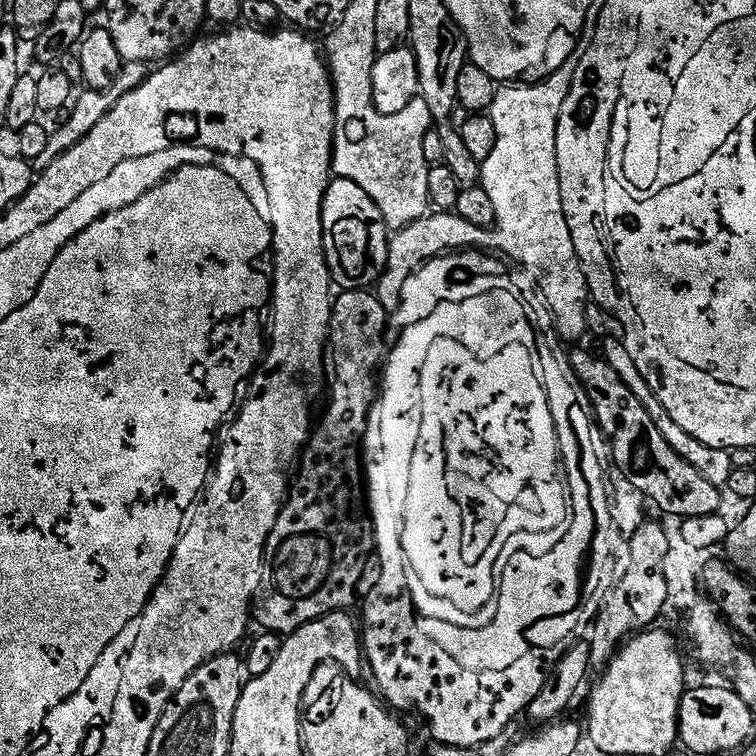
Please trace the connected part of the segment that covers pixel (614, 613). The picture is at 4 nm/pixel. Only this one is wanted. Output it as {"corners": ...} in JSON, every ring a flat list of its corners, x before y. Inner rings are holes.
{"corners":[[644,522,630,536,629,544,632,563,624,575,624,583,612,595,611,600,608,600,608,607,600,617,599,624,590,629,592,640,587,641,587,646,592,668,596,670,604,670,629,637,651,629,657,623,655,620,665,615,667,582,664,577,664,559,667,558,669,549,662,523]]}

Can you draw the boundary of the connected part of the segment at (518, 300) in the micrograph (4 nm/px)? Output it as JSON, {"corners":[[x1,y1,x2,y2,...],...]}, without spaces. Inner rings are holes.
{"corners":[[574,51,574,52,572,52,572,54,571,54,571,56,570,56,570,58,568,58,568,59,567,59,567,60,566,60,566,62,564,62,564,63,563,63,563,64,562,64,562,66,560,66,560,67,559,67,559,68,558,68,558,70,556,70,556,71,554,71,554,72,552,72,552,73,551,73,551,75,549,75,549,76,548,76,548,77,545,77,545,78,544,78,544,79,543,79,543,80,541,80,541,81,539,81,539,82,538,82,538,83,535,83,535,84,508,84,508,85,505,85,505,86,502,86,502,87,499,87,499,88,498,88,498,89,497,89,497,92,496,92,496,94,495,94,495,98,494,98,494,100,493,100,493,102,492,102,492,104,491,104,491,106,490,106,490,108,489,108,489,111,488,111,488,115,489,115,489,118,490,118,490,120,491,120,491,122,493,122,493,123,494,123,494,128,495,128,495,142,494,142,494,150,490,150,490,158,486,158,486,159,485,159,485,160,484,160,484,161,482,161,482,163,481,163,481,165,480,165,480,182,479,182,479,187,481,187,481,188,484,188,484,189,485,189,485,190,486,190,486,194,490,194,490,202,494,202,494,214,495,214,495,215,496,215,496,223,495,223,495,225,494,225,494,228,495,228,495,231,493,231,493,232,491,232,491,231,489,231,489,229,487,229,487,228,474,228,474,227,471,227,471,226,459,226,459,227,460,227,460,228,452,228,452,220,453,220,453,217,452,217,452,216,451,216,451,215,448,215,448,214,436,214,436,215,433,215,433,216,431,216,431,215,426,215,426,216,424,216,424,217,422,217,422,218,421,218,421,220,415,220,415,221,414,221,414,222,410,222,410,223,409,223,409,224,407,224,407,226,406,226,406,227,405,227,405,228,397,228,397,229,395,229,395,231,393,231,393,232,392,232,392,233,391,233,391,236,390,236,390,239,389,239,389,242,388,242,388,257,387,257,387,258,386,258,386,266,385,266,385,267,384,267,384,269,383,269,383,270,382,270,382,274,381,274,381,275,380,275,380,279,379,279,379,280,377,280,377,281,376,281,376,283,375,283,375,285,374,285,374,291,375,291,375,294,376,294,376,297,377,297,377,298,378,298,378,302,382,302,382,306,383,306,383,307,384,307,384,308,385,308,385,310,387,310,387,311,388,311,388,312,389,312,389,314,392,314,392,313,395,313,395,308,396,308,396,307,398,307,398,306,399,306,399,307,401,307,401,304,402,304,402,301,401,301,401,296,402,296,402,294,403,294,403,287,404,287,404,286,406,286,406,287,407,287,407,288,408,288,408,292,432,292,432,302,431,302,431,303,429,303,429,306,428,306,428,308,429,308,429,311,431,311,431,312,434,312,434,313,437,313,437,314,438,314,438,318,434,318,434,320,432,320,432,319,431,319,431,318,430,318,430,322,432,322,432,324,427,324,427,322,426,322,426,321,424,321,424,320,423,320,423,319,421,319,421,320,420,320,420,321,419,321,419,322,418,322,418,330,416,330,416,322,414,322,414,332,412,332,412,334,410,334,410,338,408,338,408,344,410,344,410,348,406,348,406,352,404,352,404,354,406,354,406,356,398,356,398,358,400,358,400,365,398,365,398,363,391,363,391,364,390,364,390,367,389,367,389,368,388,368,388,369,387,369,387,371,385,371,385,372,384,372,384,373,383,373,383,376,382,376,382,379,381,379,381,382,380,382,380,385,379,385,379,388,378,388,378,395,377,395,377,398,376,398,376,402,375,402,375,404,373,404,373,405,372,405,372,409,371,409,371,410,369,410,369,412,368,412,368,422,369,422,369,425,368,425,368,429,367,429,367,430,365,430,365,432,364,432,364,434,363,434,363,437,362,437,362,444,363,444,363,446,362,446,362,450,363,450,363,453,364,453,364,460,365,460,365,461,366,461,366,462,367,462,367,463,368,463,368,465,369,465,369,466,372,466,372,468,374,468,374,470,372,470,372,472,374,472,374,476,408,476,408,478,406,478,406,480,408,480,408,481,409,481,409,482,410,482,410,481,412,481,412,464,414,464,414,488,409,488,409,489,408,489,408,503,407,503,407,505,406,505,406,507,405,507,405,508,404,508,404,509,403,509,403,512,402,512,402,527,401,527,401,528,400,528,400,529,399,529,399,531,400,531,400,530,401,530,401,532,400,532,400,542,396,542,396,543,394,543,394,544,393,544,393,546,392,546,392,548,384,548,384,549,382,549,382,548,383,548,383,547,381,547,381,548,380,548,380,549,379,549,379,552,378,552,378,570,386,570,386,572,381,572,381,573,382,573,382,575,384,575,384,578,382,578,382,582,379,582,379,583,380,583,380,586,378,586,378,590,374,590,374,594,371,594,371,595,372,595,372,596,374,596,374,602,372,602,372,604,370,604,370,602,362,602,362,616,363,616,363,617,364,617,364,624,363,624,363,620,362,620,362,652,363,652,363,655,364,655,364,656,365,656,365,657,366,657,366,664,367,664,367,667,368,667,368,664,369,664,369,666,370,666,370,667,372,667,372,676,373,676,373,678,374,678,374,679,376,679,376,684,377,684,377,686,378,686,378,687,380,687,380,692,381,692,381,693,380,693,380,692,379,692,379,695,380,695,380,696,381,696,381,697,383,697,383,699,384,699,384,700,385,700,385,701,387,701,387,703,388,703,388,704,389,704,389,705,391,705,391,707,392,707,392,708,393,708,393,709,395,709,395,711,396,711,396,712,397,712,397,713,400,713,400,712,417,712,417,714,418,714,418,715,420,715,420,716,421,716,421,718,422,718,422,719,424,719,424,720,425,720,425,722,426,722,426,723,428,723,428,728,429,728,429,730,430,730,430,731,432,731,432,736,433,736,433,738,434,738,434,739,433,739,433,741,435,741,435,743,436,743,436,744,445,744,445,745,446,745,446,746,454,746,454,747,455,747,455,748,476,748,476,747,478,747,478,746,479,746,479,745,480,745,480,744,481,744,481,743,482,743,482,742,490,742,490,738,495,738,495,736,497,736,497,734,502,734,502,730,506,730,506,726,510,726,510,725,511,725,511,724,513,724,513,723,514,723,514,721,515,721,515,720,516,720,516,719,517,719,517,718,516,718,516,717,515,717,515,716,520,716,520,717,523,717,523,716,524,716,524,715,525,715,525,713,527,713,527,711,528,711,528,707,529,707,529,706,530,706,530,702,534,702,534,698,538,698,538,690,542,690,542,686,543,686,543,685,544,685,544,683,545,683,545,682,546,682,546,678,547,678,547,677,548,677,548,673,549,673,549,671,550,671,550,659,549,659,549,660,548,660,548,655,550,655,550,654,551,654,551,652,552,652,552,651,554,651,554,652,553,652,553,653,555,653,555,652,556,652,556,651,557,651,557,648,556,648,556,644,560,644,560,643,561,643,561,644,560,644,560,645,563,645,563,644,564,644,564,643,565,643,565,641,564,641,564,642,563,642,563,640,564,640,564,639,566,639,566,638,567,638,567,636,568,636,568,635,570,635,570,636,572,636,572,635,573,635,573,633,575,633,575,632,576,632,576,630,575,630,575,628,574,628,574,625,576,625,576,620,578,620,578,612,576,612,576,614,574,614,574,606,576,606,576,602,578,602,578,598,582,598,582,596,584,596,584,594,586,594,586,590,588,590,588,586,586,586,586,584,588,584,588,580,586,580,586,578,588,578,588,575,589,575,589,572,590,572,590,566,592,566,592,564,593,564,593,563,594,563,594,558,598,558,598,556,597,556,597,555,596,555,596,554,597,554,597,553,598,553,598,552,602,552,602,550,604,550,604,548,602,548,602,546,600,546,600,542,602,542,602,540,604,540,604,538,605,538,605,537,606,537,606,535,607,535,607,534,608,534,608,533,607,533,607,529,608,529,608,527,609,527,609,524,600,524,600,528,596,528,596,524,592,524,592,520,596,520,596,516,600,516,600,512,605,512,605,511,606,511,606,509,608,509,608,508,609,508,609,501,610,501,610,499,609,499,609,489,608,489,608,488,607,488,607,487,606,487,606,468,605,468,605,465,604,465,604,464,603,464,603,463,601,463,601,464,599,464,599,465,598,465,598,466,597,466,597,467,596,467,596,472,592,472,592,512,588,512,588,504,585,504,585,502,583,502,583,501,582,501,582,500,581,500,581,499,580,499,580,498,576,498,576,499,573,499,573,500,571,500,571,499,570,499,570,498,568,498,568,497,567,497,567,496,565,496,565,495,564,495,564,491,563,491,563,490,562,490,562,488,561,488,561,487,559,487,559,486,558,486,558,477,557,477,557,476,556,476,556,475,555,475,555,456,556,456,556,441,555,441,555,435,554,435,554,433,553,433,553,429,552,429,552,418,551,418,551,417,550,417,550,416,549,416,549,412,548,412,548,408,547,408,547,404,545,404,545,402,544,402,544,397,543,397,543,392,541,392,541,391,540,391,540,387,539,387,539,383,538,383,538,381,537,381,537,380,536,380,536,379,535,379,535,375,534,375,534,370,535,370,535,369,536,369,536,363,534,363,534,361,533,361,533,360,532,360,532,332,528,332,528,324,525,324,525,320,524,320,524,315,523,315,523,313,524,313,524,312,532,312,532,308,528,308,528,300,538,300,538,296,537,296,537,293,536,293,536,292,535,292,535,291,533,291,533,289,532,289,532,288,525,288,525,286,526,286,526,284,525,284,525,282,524,282,524,281,522,281,522,280,523,280,523,278,524,278,524,276,523,276,523,274,522,274,522,273,520,273,520,272,519,272,519,270,518,270,518,269,516,269,516,268,511,268,511,266,510,266,510,265,508,265,508,264,503,264,503,262,502,262,502,261,500,261,500,260,495,260,495,258,494,258,494,257,492,257,492,256,487,256,487,254,486,254,486,253,484,253,484,252,456,252,456,251,458,251,458,250,459,250,459,248,488,248,488,247,490,247,490,246,491,246,491,244,493,244,493,246,494,246,494,247,496,247,496,248,497,248,497,250,498,250,498,251,500,251,500,252,505,252,505,254,506,254,506,255,508,255,508,256,509,256,509,258,510,258,510,259,512,259,512,260,513,260,513,262,514,262,514,263,516,263,516,264,521,264,521,266,522,266,522,267,524,267,524,268,525,268,525,270,526,270,526,271,528,271,528,272,529,272,529,274,530,274,530,275,532,275,532,276,533,276,533,278,534,278,534,279,536,279,536,284,537,284,537,286,538,286,538,287,540,287,540,292,541,292,541,293,540,293,540,292,539,292,539,295,540,295,540,296,541,296,541,299,542,299,542,300,543,300,543,298,544,298,544,300,545,300,545,301,544,301,544,300,543,300,543,303,544,303,544,304,545,304,545,305,546,305,546,306,547,306,547,304,548,304,548,305,550,305,550,308,551,308,551,310,552,310,552,311,553,311,553,312,554,312,554,314,555,314,555,316,556,316,556,318,555,318,555,320,554,320,554,322,555,322,555,323,554,323,554,322,553,322,553,325,554,325,554,328,555,328,555,331,556,331,556,332,557,332,557,335,558,335,558,336,559,336,559,337,560,337,560,335,561,335,561,336,562,336,562,337,563,337,563,338,564,338,564,339,566,339,566,340,576,340,576,339,578,339,578,338,580,338,580,337,582,337,582,336,583,336,583,335,584,335,584,336,585,336,585,334,586,334,586,333,587,333,587,328,586,328,586,324,585,324,585,308,586,308,586,306,587,306,587,304,588,304,588,303,589,303,589,300,590,300,590,293,589,293,589,291,588,291,588,283,587,283,587,282,586,282,586,280,585,280,585,274,584,274,584,271,583,271,583,270,582,270,582,268,581,268,581,267,580,267,580,259,579,259,579,258,578,258,578,254,577,254,577,253,576,253,576,251,575,251,575,250,574,250,574,238,573,238,573,237,572,237,572,235,571,235,571,234,570,234,570,230,569,230,569,229,568,229,568,223,567,223,567,222,566,222,566,214,565,214,565,213,564,213,564,211,563,211,563,210,562,210,562,194,561,194,561,193,560,193,560,171,559,171,559,170,558,170,558,158,557,158,557,157,556,157,556,136,557,136,557,122,558,122,558,118,559,118,559,117,560,117,560,116,561,116,561,108,562,108,562,104,563,104,563,103,564,103,564,102,565,102,565,100,566,100,566,96,567,96,567,94,568,94,568,93,569,93,569,92,570,92,570,86,571,86,571,85,572,85,572,84,573,84,573,78,574,78,574,73,575,73,575,71,576,71,576,69,577,69,577,66,578,66,578,62,579,62,579,61,580,61,580,58,581,58,581,53,580,53,580,52,579,52,579,51],[448,251,452,251,452,252,456,252,456,253,454,253,454,254,453,254,453,256,440,256,440,257,438,257,438,258,437,258,437,260,432,260,432,261,430,261,430,262,429,262,429,264,428,264,428,265,426,265,426,266,425,266,425,268,420,268,420,267,422,267,422,266,423,266,423,264,424,264,424,263,426,263,426,262,427,262,427,260,428,260,428,259,430,259,430,258,431,258,431,256,432,256,432,255,434,255,434,254,435,254,435,252,448,252],[438,336,440,336,440,337,442,337,442,338,443,338,443,340,440,340,440,341,438,341,438,342,437,342,437,343,436,343,436,344,435,344,435,342,436,342,436,340,437,340,437,338,438,338],[424,387,426,387,426,389,424,389,424,390,423,390,423,392,422,392,422,406,423,406,423,408,424,408,424,418,423,418,423,420,422,420,422,428,421,428,421,430,420,430,420,404,419,404,419,402,418,402,418,401,416,401,416,400,414,400,414,401,412,401,412,402,411,402,411,403,408,403,408,402,406,402,406,400,405,400,405,398,404,398,404,397,403,397,403,396,402,396,402,395,400,395,400,394,399,394,399,392,418,392,418,391,420,391,420,390,421,390,421,388,424,388],[574,508,575,508,575,509,581,509,581,508,583,508,583,509,584,509,584,516,580,516,580,512,576,512,576,520,572,520,572,509,574,509],[592,532,600,532,600,540,592,540],[412,548,416,548,416,554,408,554,408,552,410,552,410,550,412,550],[410,582,417,582,417,584,416,584,416,585,414,585,414,587,413,587,413,588,410,588],[423,590,424,590,424,591,425,591,425,592,426,592,426,593,427,593,427,594,428,594,428,595,430,595,430,596,432,596,432,597,433,597,433,598,434,598,434,599,436,599,436,600,438,600,438,601,440,601,440,604,436,604,436,605,435,605,435,608,434,608,434,610,435,610,435,611,436,611,436,612,438,612,438,613,439,613,439,614,440,614,440,615,441,615,441,617,442,617,442,620,441,620,441,621,437,621,437,620,436,620,436,618,428,618,428,626,426,626,426,624,422,624,422,622,420,622,420,624,418,624,418,626,416,626,416,624,410,624,410,622,404,622,404,624,402,624,402,628,400,628,400,622,396,622,396,624,398,624,398,634,394,634,394,632,392,632,392,628,388,628,388,622,390,622,390,620,388,620,388,618,390,618,390,616,388,616,388,612,406,612,406,614,408,614,408,612,414,612,414,606,416,606,416,603,418,603,418,602,419,602,419,601,420,601,420,600,421,600,421,599,422,599,422,592,423,592]]}

